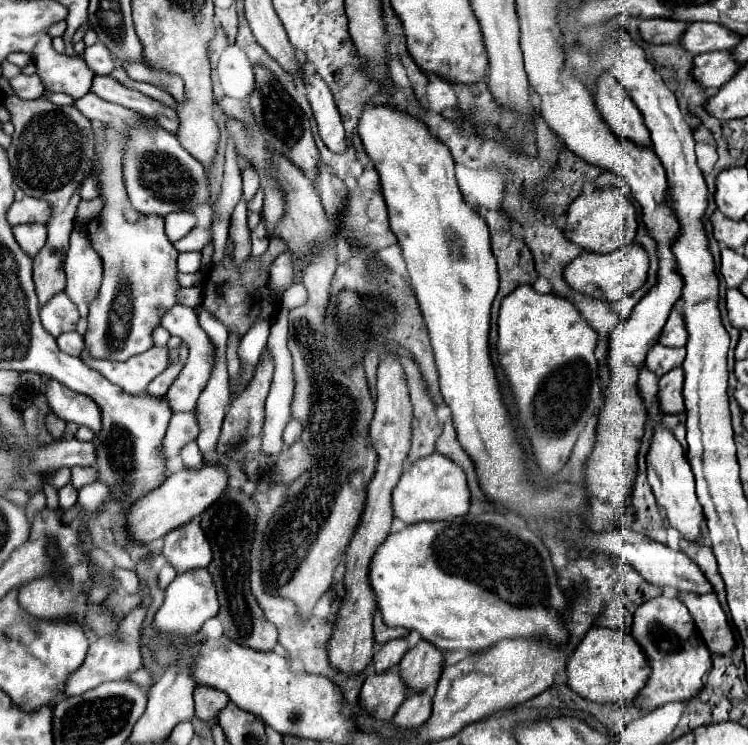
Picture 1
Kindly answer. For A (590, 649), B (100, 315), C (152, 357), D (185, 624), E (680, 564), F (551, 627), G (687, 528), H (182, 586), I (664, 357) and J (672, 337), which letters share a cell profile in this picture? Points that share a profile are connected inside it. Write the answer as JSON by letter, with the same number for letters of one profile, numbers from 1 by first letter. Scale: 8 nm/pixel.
{"A":1,"B":2,"C":3,"D":4,"E":5,"F":6,"G":7,"H":4,"I":8,"J":9}

